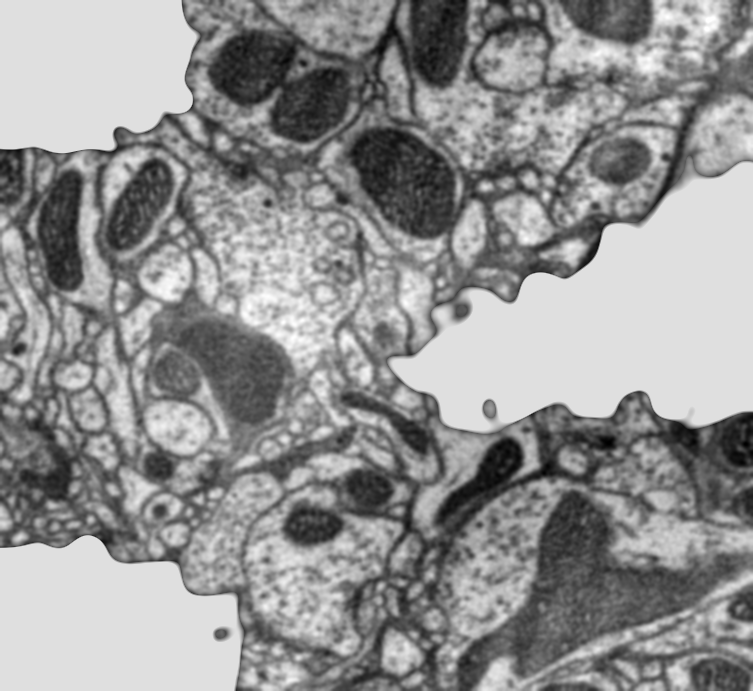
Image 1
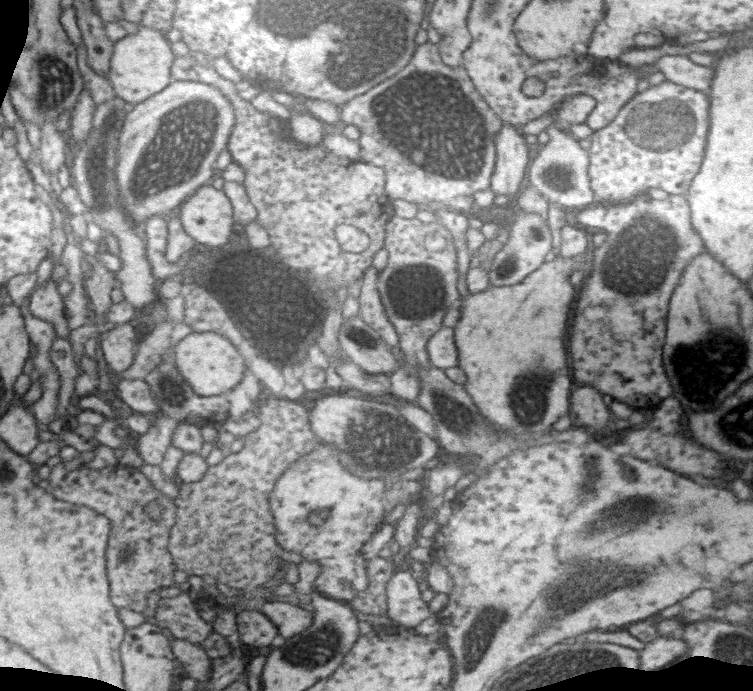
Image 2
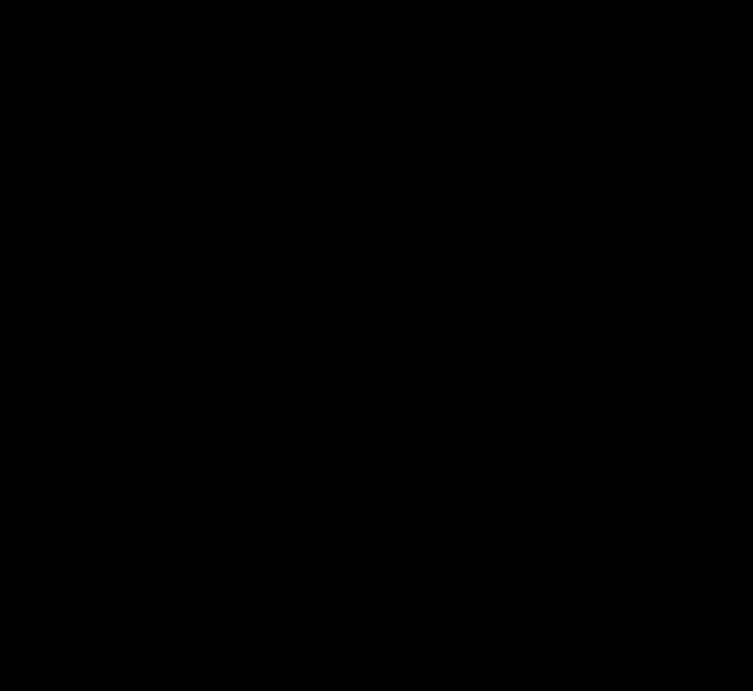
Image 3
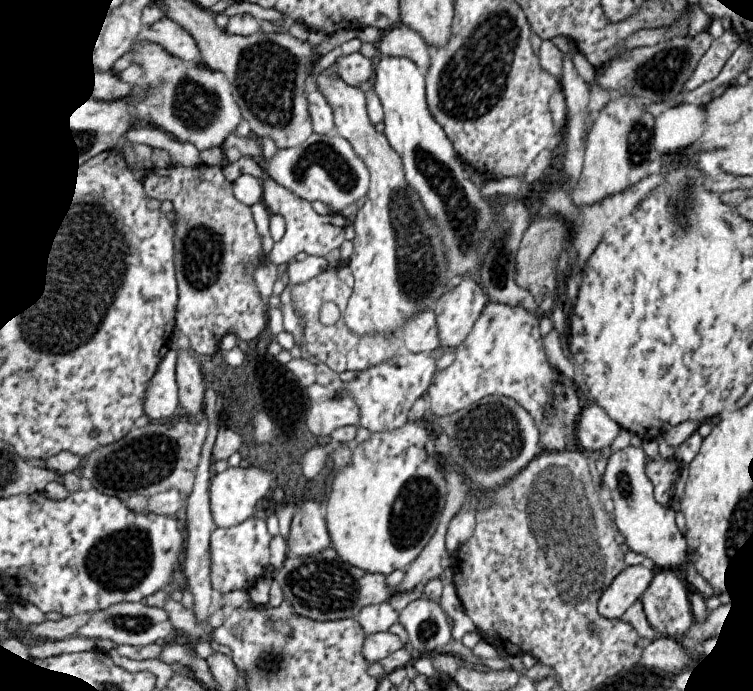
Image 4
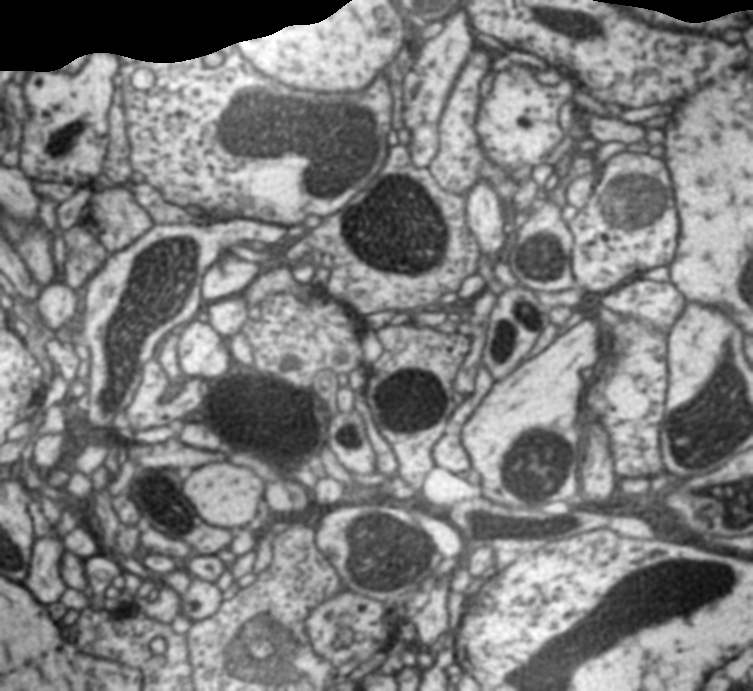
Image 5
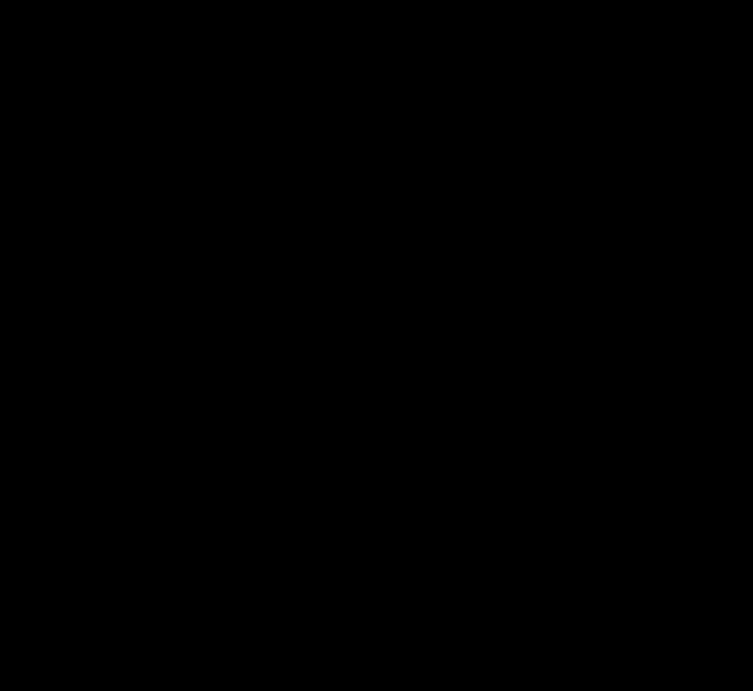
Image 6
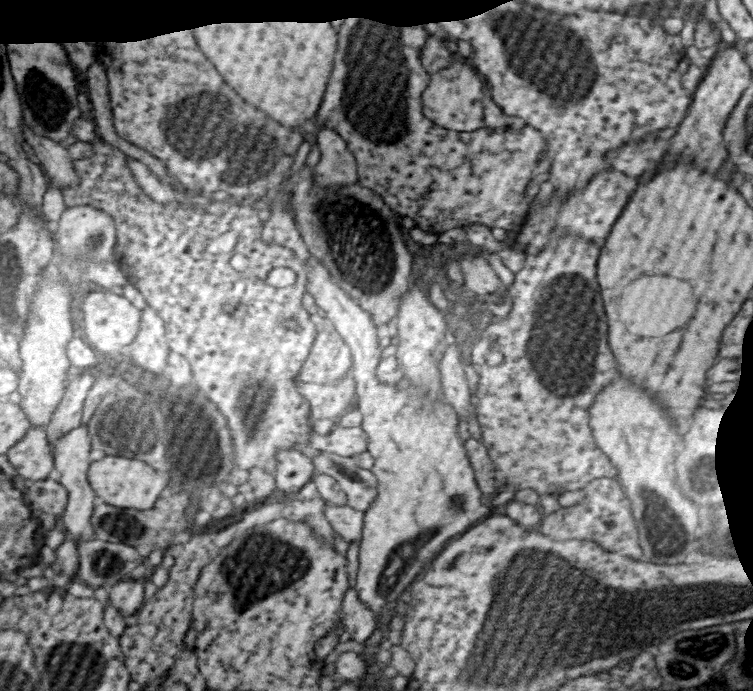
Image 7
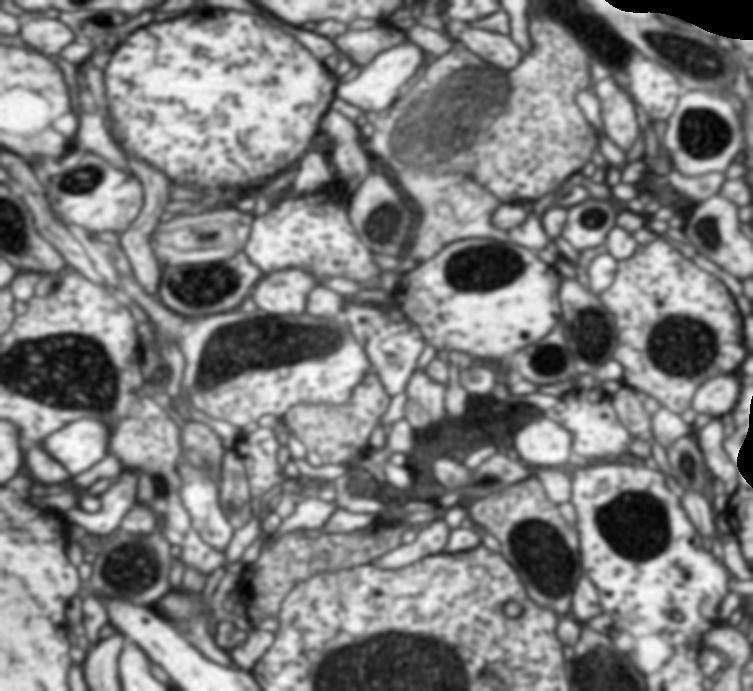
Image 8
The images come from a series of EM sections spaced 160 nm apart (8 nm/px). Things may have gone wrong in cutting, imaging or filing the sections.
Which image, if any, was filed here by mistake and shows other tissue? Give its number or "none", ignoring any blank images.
none

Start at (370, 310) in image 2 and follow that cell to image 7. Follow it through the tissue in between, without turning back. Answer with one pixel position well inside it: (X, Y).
(327, 401)

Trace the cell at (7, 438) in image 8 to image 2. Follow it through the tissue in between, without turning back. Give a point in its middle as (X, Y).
(717, 336)

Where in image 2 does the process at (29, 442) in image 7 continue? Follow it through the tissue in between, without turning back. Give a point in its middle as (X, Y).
(116, 344)

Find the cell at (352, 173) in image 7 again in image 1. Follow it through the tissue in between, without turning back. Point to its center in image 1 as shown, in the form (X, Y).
(392, 70)

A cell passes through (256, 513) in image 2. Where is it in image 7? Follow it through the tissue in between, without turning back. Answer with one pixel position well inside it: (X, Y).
(151, 648)

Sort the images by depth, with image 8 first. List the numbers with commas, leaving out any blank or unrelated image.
8, 4, 5, 2, 1, 7

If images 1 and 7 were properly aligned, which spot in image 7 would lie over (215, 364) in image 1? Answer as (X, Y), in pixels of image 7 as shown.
(163, 415)

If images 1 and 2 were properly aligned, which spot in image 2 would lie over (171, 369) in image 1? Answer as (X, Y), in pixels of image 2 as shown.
(200, 308)

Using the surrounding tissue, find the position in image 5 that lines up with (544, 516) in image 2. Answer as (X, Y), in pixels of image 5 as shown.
(566, 606)

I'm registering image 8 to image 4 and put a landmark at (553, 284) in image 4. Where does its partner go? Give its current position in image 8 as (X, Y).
(226, 219)

